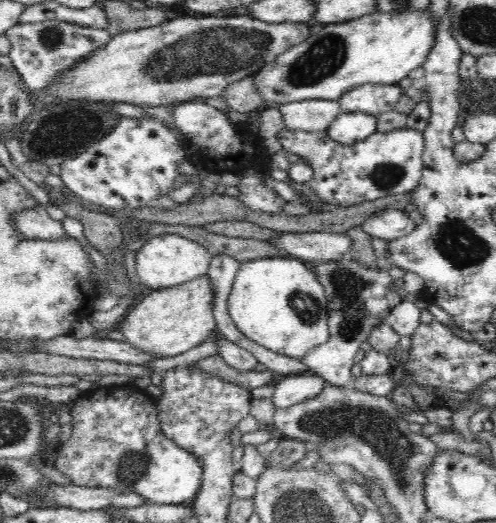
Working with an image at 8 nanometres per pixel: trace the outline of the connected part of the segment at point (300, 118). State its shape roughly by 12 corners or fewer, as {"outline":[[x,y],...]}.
{"outline":[[337,100],[277,106],[287,130],[319,132],[341,113]]}

